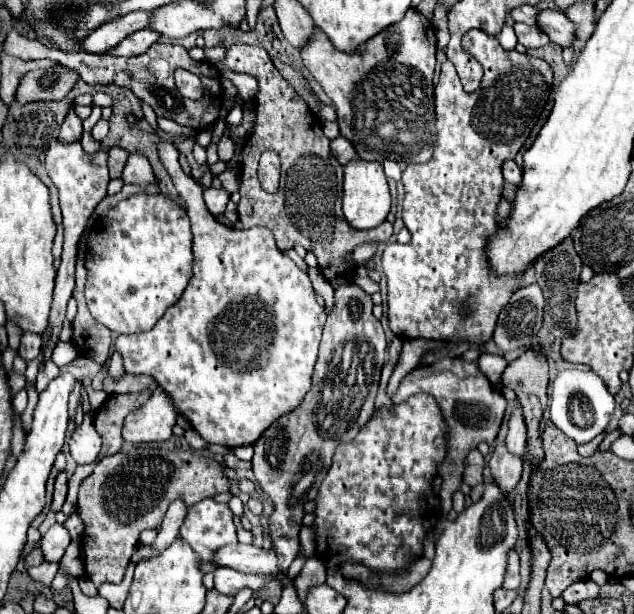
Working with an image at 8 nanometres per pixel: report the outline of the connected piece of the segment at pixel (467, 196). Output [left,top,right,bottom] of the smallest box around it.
[381,31,553,343]

